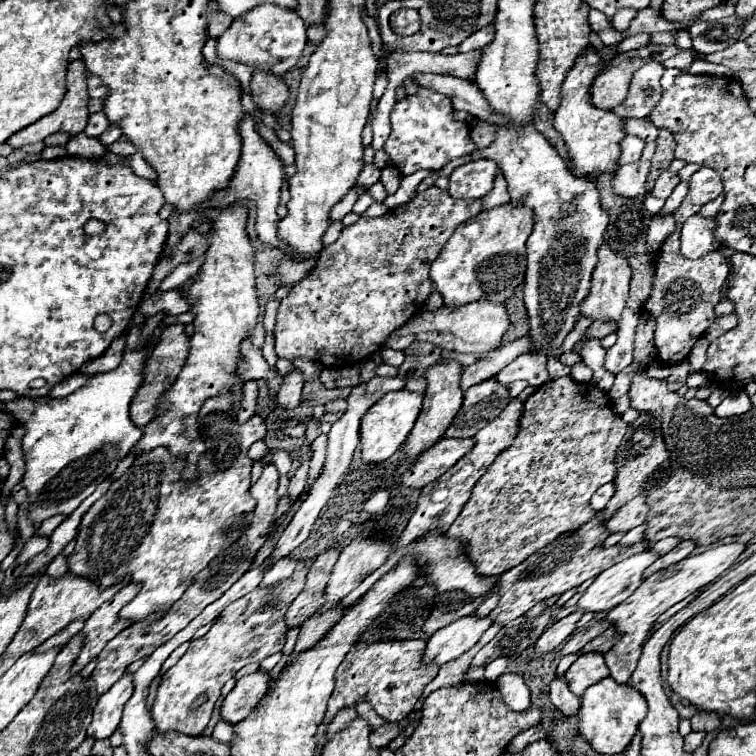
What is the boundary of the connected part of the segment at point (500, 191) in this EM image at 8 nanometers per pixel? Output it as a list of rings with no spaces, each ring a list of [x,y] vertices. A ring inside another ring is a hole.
[[[498,173],[496,181],[494,181],[494,189],[482,197],[482,209],[494,209],[498,205],[506,205],[510,201],[510,195],[506,191],[506,181],[504,175]]]

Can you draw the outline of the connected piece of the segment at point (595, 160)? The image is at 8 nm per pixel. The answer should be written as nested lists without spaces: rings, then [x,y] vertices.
[[[604,49],[600,53],[588,53],[586,57],[578,57],[562,83],[562,103],[554,113],[554,129],[562,135],[566,143],[574,175],[592,177],[596,173],[614,173],[614,169],[618,167],[618,159],[620,159],[618,141],[626,135],[624,129],[620,127],[622,119],[616,117],[612,111],[596,109],[588,95],[588,87],[592,85],[592,79],[600,71],[598,67],[600,61],[610,59],[614,55],[616,51]]]

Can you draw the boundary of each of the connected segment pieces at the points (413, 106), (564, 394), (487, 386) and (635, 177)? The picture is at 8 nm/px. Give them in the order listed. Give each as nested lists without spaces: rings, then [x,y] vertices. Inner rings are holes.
[[[422,87],[418,95],[408,95],[396,103],[390,113],[392,133],[384,143],[384,151],[390,155],[392,163],[400,169],[402,175],[412,175],[418,169],[436,171],[448,161],[468,155],[476,149],[474,141],[470,139],[470,125],[464,121],[454,121],[450,117],[452,111],[450,97]]]
[[[570,375],[566,377],[558,377],[558,379],[550,379],[546,385],[540,385],[530,397],[528,401],[524,403],[524,413],[522,413],[522,419],[520,419],[520,430],[514,439],[514,444],[510,445],[508,449],[504,449],[504,453],[500,453],[494,463],[488,467],[488,471],[480,477],[480,481],[474,485],[472,489],[472,495],[468,499],[468,503],[462,507],[460,515],[456,517],[456,521],[450,525],[448,533],[450,537],[458,537],[464,541],[466,549],[468,549],[468,555],[470,559],[476,563],[476,571],[480,575],[502,575],[504,571],[512,569],[516,563],[522,563],[528,555],[532,555],[534,551],[546,547],[552,539],[556,539],[560,533],[566,533],[566,531],[574,531],[578,529],[580,525],[584,525],[586,521],[590,521],[596,511],[592,511],[590,507],[590,497],[594,495],[594,491],[598,487],[602,487],[604,483],[610,483],[614,481],[616,477],[616,449],[626,433],[628,425],[622,421],[622,417],[610,407],[610,399],[606,395],[606,391],[602,391],[600,387],[596,387],[594,383],[576,383]]]
[[[486,379],[464,391],[464,403],[446,429],[448,437],[472,437],[484,425],[494,421],[512,401],[510,391],[500,381]]]
[[[636,161],[630,165],[622,165],[612,179],[612,189],[616,195],[630,197],[630,199],[644,199],[646,191],[646,177],[650,171],[650,161]]]

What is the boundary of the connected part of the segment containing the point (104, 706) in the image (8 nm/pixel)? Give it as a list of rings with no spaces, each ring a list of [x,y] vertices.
[[[124,673],[104,695],[100,695],[96,707],[94,707],[94,719],[88,725],[88,735],[94,739],[104,739],[110,737],[122,717],[124,703],[132,697],[134,693],[134,683],[132,683],[132,673]]]

